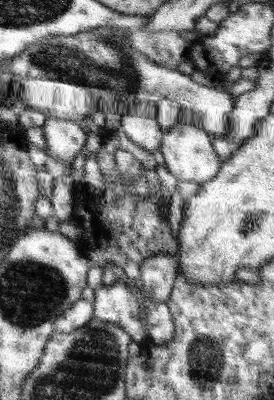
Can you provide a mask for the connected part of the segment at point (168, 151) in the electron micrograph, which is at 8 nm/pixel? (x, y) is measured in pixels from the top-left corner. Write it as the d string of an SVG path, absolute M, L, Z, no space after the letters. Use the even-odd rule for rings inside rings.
M190 108L182 109L180 120L175 126L171 126L167 132L164 132L162 143L160 146L165 167L175 176L175 178L186 180L189 182L204 183L219 172L221 165L219 164L218 155L214 151L211 137L208 132L195 125L197 116Z

